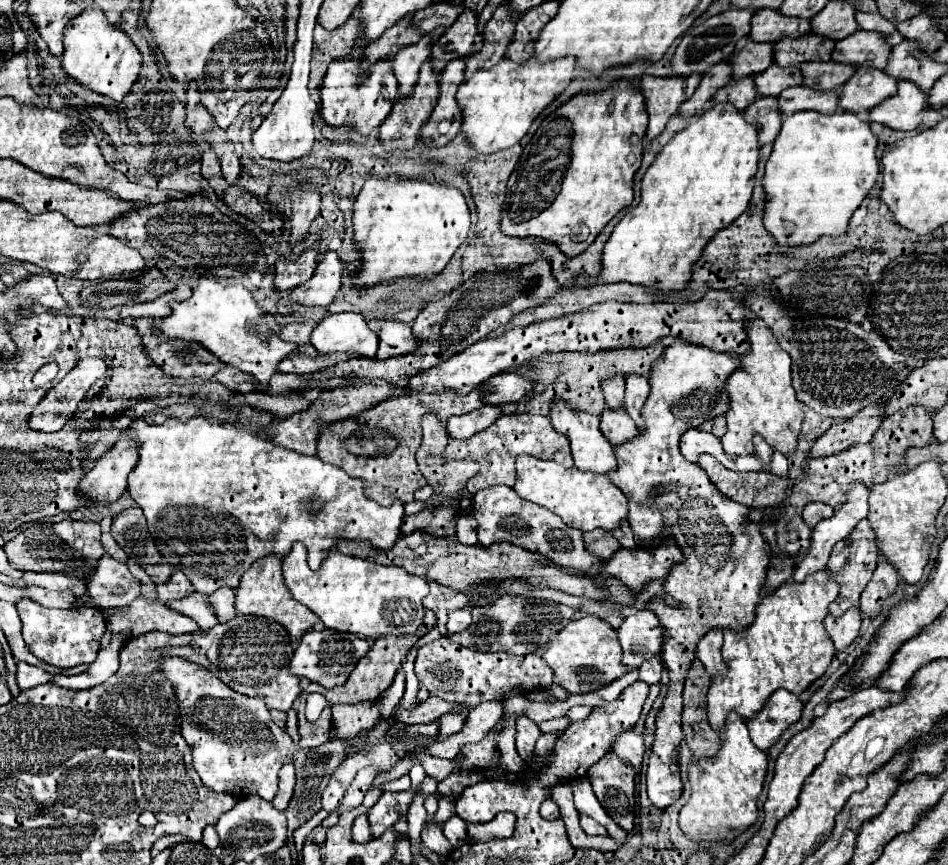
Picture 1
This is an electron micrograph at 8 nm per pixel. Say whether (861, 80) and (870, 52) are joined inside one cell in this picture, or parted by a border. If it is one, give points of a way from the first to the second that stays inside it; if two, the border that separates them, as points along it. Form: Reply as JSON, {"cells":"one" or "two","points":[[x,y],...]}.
{"cells":"two","points":[[857,66],[865,65],[871,66],[871,68],[885,70]]}

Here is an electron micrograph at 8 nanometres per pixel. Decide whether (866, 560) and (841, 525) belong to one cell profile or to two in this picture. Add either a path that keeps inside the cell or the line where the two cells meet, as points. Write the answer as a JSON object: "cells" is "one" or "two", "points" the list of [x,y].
{"cells":"two","points":[[827,568],[833,546],[838,541],[847,538],[852,529],[862,519],[867,518]]}

